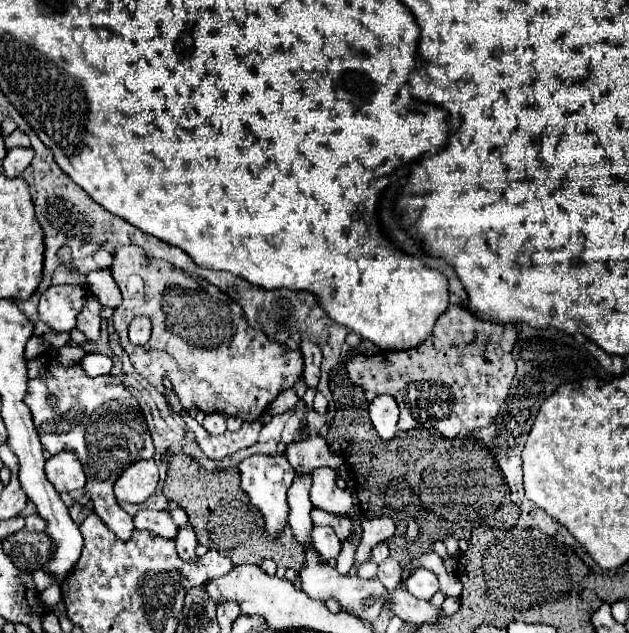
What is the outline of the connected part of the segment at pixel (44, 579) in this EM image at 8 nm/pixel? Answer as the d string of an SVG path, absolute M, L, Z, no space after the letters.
M42 569L34 571L32 575L36 588L40 592L56 582L50 574L44 572Z

